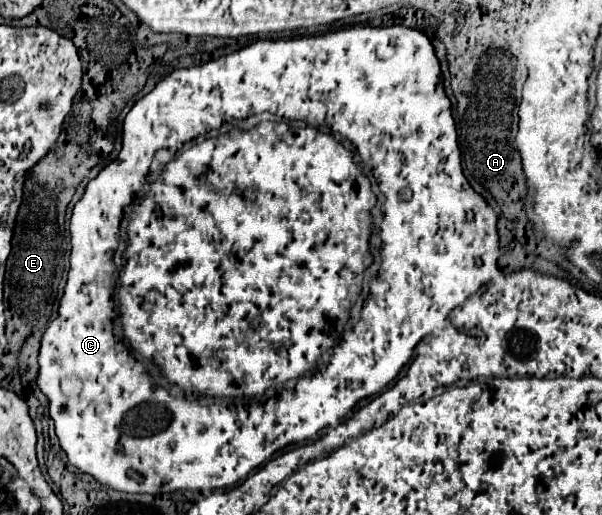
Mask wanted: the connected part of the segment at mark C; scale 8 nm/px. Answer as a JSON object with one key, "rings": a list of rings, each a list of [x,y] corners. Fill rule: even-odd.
{"rings":[[[403,25],[381,27],[381,29],[355,27],[355,29],[343,29],[343,31],[335,31],[335,33],[325,33],[325,35],[321,35],[321,37],[305,37],[305,39],[291,39],[291,41],[258,41],[249,45],[249,47],[245,47],[245,49],[241,49],[241,51],[235,51],[235,53],[231,53],[231,55],[219,57],[219,59],[209,61],[209,63],[205,63],[205,65],[189,67],[189,69],[175,69],[171,75],[167,75],[163,81],[159,81],[157,87],[155,87],[151,93],[147,93],[143,99],[139,99],[139,101],[133,105],[133,109],[127,113],[125,123],[123,123],[123,149],[121,149],[119,157],[117,157],[115,161],[107,164],[105,169],[101,169],[101,173],[99,173],[95,179],[91,179],[91,181],[87,183],[85,195],[81,197],[81,201],[79,201],[79,203],[75,205],[75,209],[73,209],[73,217],[71,217],[71,245],[73,245],[73,249],[71,249],[71,269],[69,269],[69,279],[67,279],[67,285],[65,285],[65,293],[63,293],[63,299],[61,299],[61,305],[59,305],[59,317],[49,325],[49,331],[45,331],[45,335],[43,335],[43,343],[41,343],[39,349],[39,377],[37,377],[37,387],[39,387],[49,400],[49,411],[51,411],[51,419],[55,421],[55,431],[57,431],[57,437],[59,437],[61,449],[67,453],[71,465],[75,465],[77,469],[81,469],[81,471],[87,473],[87,475],[93,475],[93,477],[95,477],[97,481],[101,481],[103,485],[107,485],[107,487],[111,487],[111,489],[115,489],[115,491],[123,491],[123,493],[167,493],[167,491],[177,491],[177,489],[217,489],[217,487],[231,487],[231,485],[241,483],[243,479],[247,479],[247,475],[249,475],[251,471],[255,471],[257,467],[261,467],[263,463],[267,463],[267,461],[271,459],[273,453],[285,449],[285,447],[291,445],[291,443],[307,443],[307,441],[315,439],[323,427],[329,427],[329,425],[335,427],[335,425],[339,425],[339,421],[341,421],[341,419],[343,419],[343,417],[345,417],[353,407],[355,408],[351,411],[351,416],[355,411],[357,411],[357,409],[360,409],[363,405],[367,405],[367,403],[369,403],[369,401],[374,397],[383,393],[401,379],[401,377],[405,376],[407,369],[409,369],[408,363],[410,365],[411,361],[415,359],[417,343],[420,343],[421,341],[429,341],[431,333],[435,333],[437,329],[441,329],[443,325],[447,325],[449,317],[455,315],[455,311],[459,311],[459,309],[467,303],[467,299],[471,299],[473,295],[479,295],[479,293],[483,293],[483,291],[487,289],[489,283],[483,283],[483,269],[487,267],[487,281],[489,281],[489,279],[491,279],[491,271],[495,271],[495,267],[497,267],[497,257],[499,257],[497,215],[495,215],[493,209],[491,209],[491,207],[481,199],[481,195],[475,193],[475,191],[471,189],[469,181],[467,181],[465,175],[463,175],[463,169],[461,169],[461,151],[459,151],[459,145],[457,145],[457,131],[455,131],[455,123],[453,123],[453,117],[451,117],[451,103],[449,103],[449,99],[447,99],[447,95],[445,95],[445,89],[443,89],[441,67],[439,67],[439,61],[437,61],[437,57],[435,57],[435,53],[433,53],[433,45],[431,45],[431,41],[429,41],[421,31],[417,31],[417,29],[409,29],[409,27],[403,27]],[[263,111],[269,111],[271,115],[283,119],[281,125],[267,125],[267,127],[275,127],[277,133],[255,133],[255,131],[245,131],[239,128],[232,128],[229,132],[221,134],[219,139],[201,139],[201,141],[195,141],[195,139],[199,139],[199,137],[203,137],[203,135],[207,135],[207,133],[211,133],[211,131],[221,129],[223,123],[231,123],[233,119],[243,121],[243,119],[247,119],[249,115],[259,115],[259,113],[263,113]],[[293,121],[311,123],[313,127],[309,127],[309,125],[307,125],[307,127],[295,127],[295,131],[289,133],[289,125],[297,125],[297,123],[293,123]],[[321,123],[325,123],[327,127],[331,127],[331,131],[335,131],[335,135],[339,135],[341,139],[347,139],[347,141],[349,141],[349,143],[359,151],[359,163],[365,163],[363,167],[367,167],[367,171],[371,171],[371,179],[377,181],[379,191],[381,191],[381,195],[383,195],[383,199],[385,199],[385,201],[381,203],[381,207],[379,207],[381,213],[383,213],[383,221],[377,225],[377,235],[381,237],[381,247],[379,247],[379,253],[381,253],[381,265],[379,265],[380,268],[377,275],[373,275],[369,281],[369,293],[367,293],[367,299],[365,299],[365,303],[363,303],[361,317],[359,317],[359,321],[355,323],[355,327],[351,327],[349,331],[343,331],[343,325],[347,323],[347,319],[349,319],[349,311],[351,311],[351,307],[355,305],[357,297],[363,295],[363,271],[365,271],[365,269],[371,265],[371,261],[373,261],[373,257],[371,257],[371,253],[369,253],[369,235],[371,235],[371,213],[369,213],[369,211],[375,207],[377,197],[375,197],[375,193],[371,191],[369,179],[367,179],[367,175],[363,173],[363,169],[357,165],[357,161],[355,161],[355,157],[353,157],[351,150],[345,149],[345,147],[343,147],[343,142],[336,139],[332,133],[315,128],[321,127]],[[187,141],[195,141],[195,143],[193,143],[191,147],[179,151],[179,153],[175,155],[175,159],[173,159],[173,161],[171,161],[171,163],[161,171],[159,179],[155,179],[155,181],[151,183],[151,191],[149,191],[149,195],[147,195],[139,205],[133,207],[133,215],[131,215],[129,229],[127,229],[129,247],[127,247],[125,257],[123,257],[123,261],[125,261],[125,263],[123,263],[123,269],[119,271],[119,281],[121,281],[121,287],[119,287],[119,301],[121,301],[121,323],[123,323],[123,333],[125,333],[125,337],[129,339],[129,343],[131,343],[131,347],[133,347],[135,351],[139,351],[145,359],[153,359],[155,365],[159,365],[159,367],[163,369],[163,373],[165,373],[165,377],[167,377],[169,383],[175,383],[175,385],[179,385],[183,391],[187,391],[187,397],[175,397],[175,395],[171,395],[163,385],[159,385],[159,383],[151,377],[151,373],[147,371],[147,367],[145,367],[141,361],[137,361],[137,359],[131,355],[127,343],[123,341],[123,337],[121,337],[119,331],[115,329],[115,323],[113,323],[113,321],[117,319],[118,311],[113,296],[115,294],[114,285],[116,283],[114,272],[115,270],[117,271],[117,267],[116,265],[114,266],[113,260],[107,258],[106,254],[109,253],[109,251],[115,251],[115,249],[117,249],[117,243],[119,243],[119,225],[121,225],[121,219],[123,219],[123,215],[125,215],[125,209],[131,207],[131,205],[135,203],[135,199],[141,197],[141,193],[143,193],[143,186],[147,183],[149,169],[153,160],[153,155],[151,155],[151,153],[157,151],[157,149],[161,149],[161,147],[169,147],[169,149],[177,151],[177,149],[179,149],[183,143],[187,143]],[[437,169],[445,169],[445,171],[447,171],[447,179],[437,177]],[[115,343],[121,345],[121,351],[119,351],[119,353],[121,353],[123,357],[127,357],[125,363],[127,363],[127,365],[131,363],[133,369],[129,369],[129,367],[123,369],[123,359],[119,359],[117,353],[111,351]],[[327,349],[331,349],[331,355],[329,355],[329,357],[323,357],[323,363],[317,363],[317,359],[321,357],[321,353],[325,353]],[[115,361],[117,361],[117,363],[121,361],[121,369],[117,367]],[[117,371],[123,371],[123,377],[125,377],[123,381],[117,379],[117,377],[119,377]],[[289,379],[295,379],[295,381],[297,381],[295,387],[291,387],[291,389],[285,391],[285,393],[277,393],[275,397],[267,397],[267,395],[265,395],[265,391],[267,391],[269,387],[283,387],[285,381],[289,381]]]}

